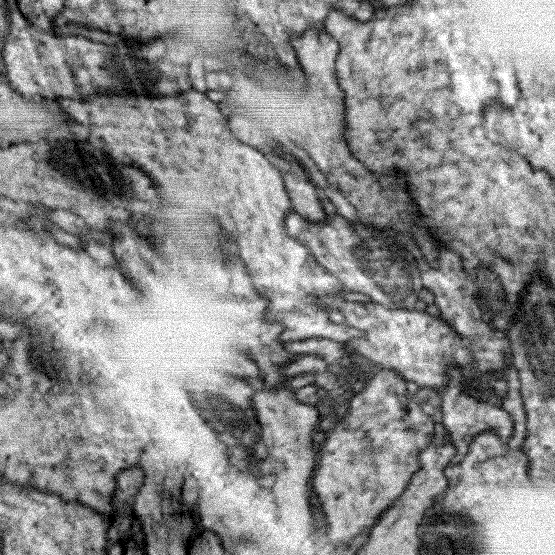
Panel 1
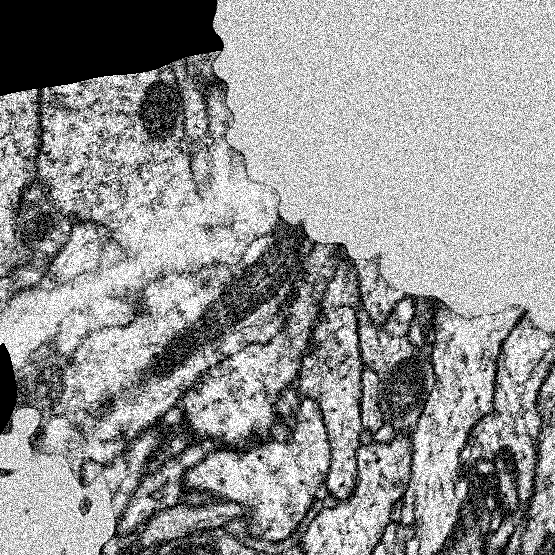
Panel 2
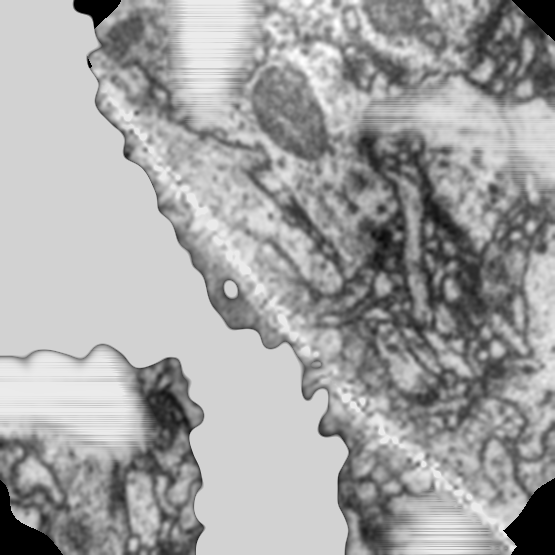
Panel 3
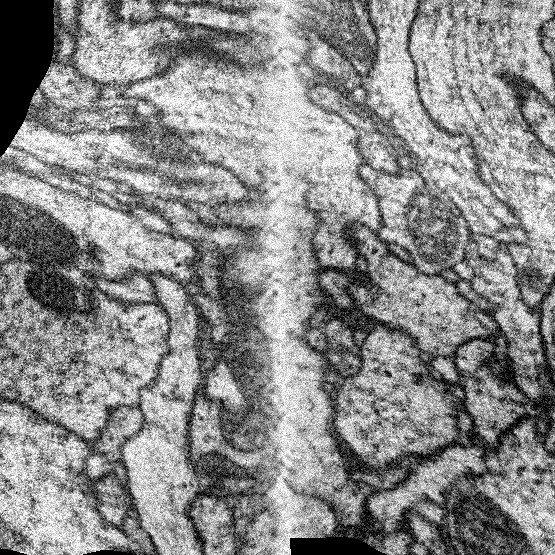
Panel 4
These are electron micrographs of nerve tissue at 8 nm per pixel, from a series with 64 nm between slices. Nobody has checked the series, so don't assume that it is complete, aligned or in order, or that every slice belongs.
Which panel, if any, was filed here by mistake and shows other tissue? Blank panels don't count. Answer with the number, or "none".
3

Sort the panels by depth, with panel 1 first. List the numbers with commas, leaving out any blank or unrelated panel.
1, 4, 2

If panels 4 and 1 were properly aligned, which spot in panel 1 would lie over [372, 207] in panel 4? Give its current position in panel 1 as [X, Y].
[313, 265]

